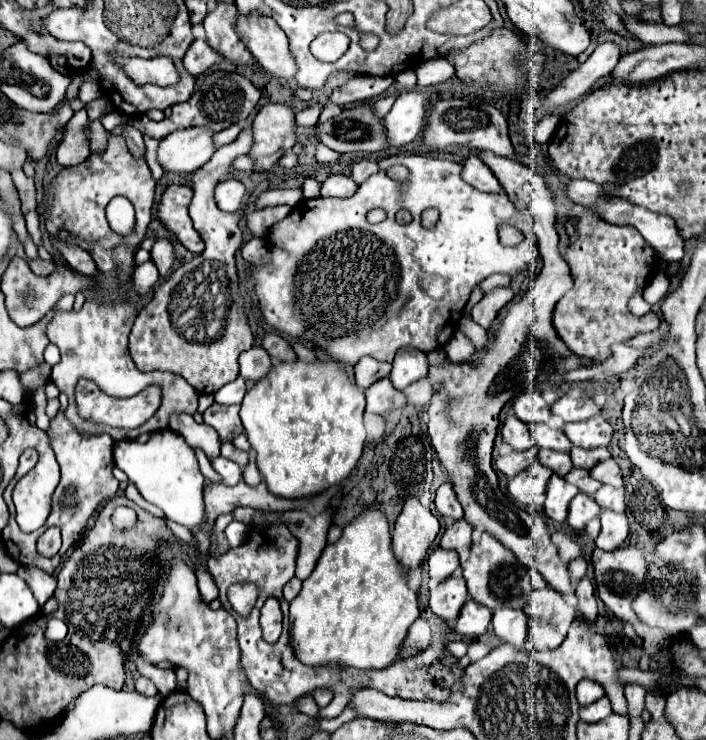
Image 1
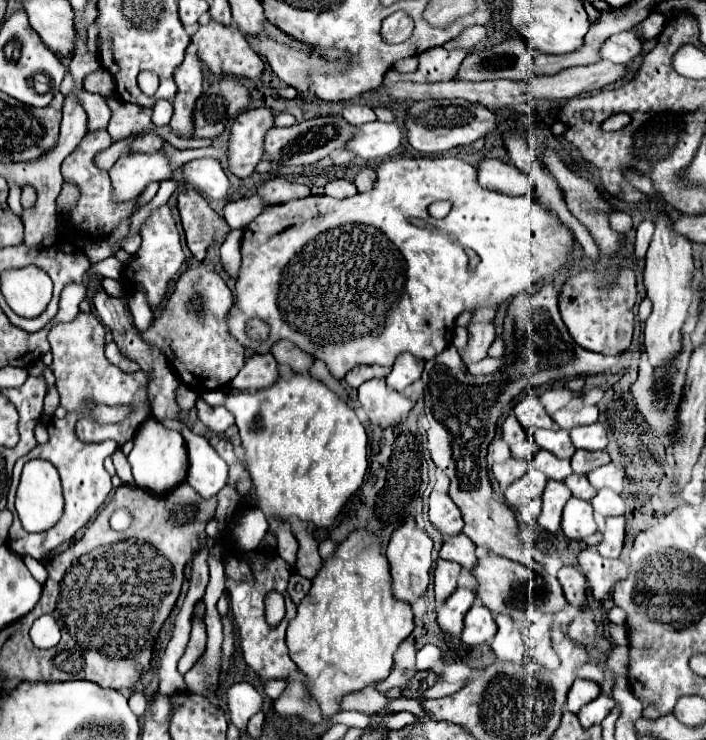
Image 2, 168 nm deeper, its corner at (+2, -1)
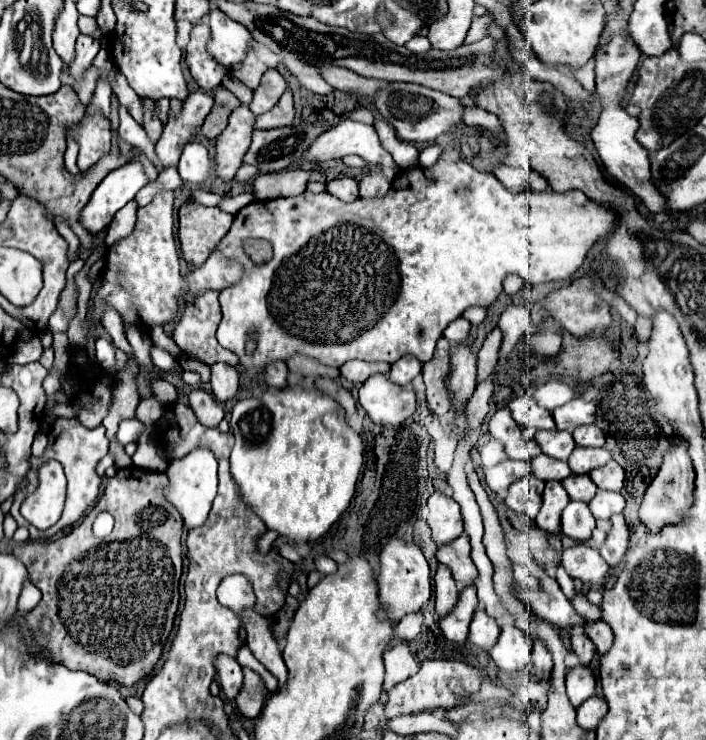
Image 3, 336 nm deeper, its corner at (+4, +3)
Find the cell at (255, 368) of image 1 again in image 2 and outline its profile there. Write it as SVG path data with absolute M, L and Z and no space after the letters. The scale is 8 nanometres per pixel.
M255 353L245 361L237 377L231 381L231 387L239 391L245 391L245 389L257 391L273 385L277 377L279 377L279 371L277 371L275 357L271 353L265 353L265 355Z

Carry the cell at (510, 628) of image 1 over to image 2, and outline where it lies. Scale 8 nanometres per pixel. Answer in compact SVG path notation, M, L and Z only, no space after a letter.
M497 615L495 623L499 629L491 643L491 649L495 651L497 659L521 663L525 657L525 641L521 637L519 627L513 623L509 615Z

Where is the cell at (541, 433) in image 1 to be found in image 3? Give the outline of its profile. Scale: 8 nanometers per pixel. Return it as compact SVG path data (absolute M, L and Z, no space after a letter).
M557 429L555 431L539 431L535 435L535 441L539 443L539 447L545 455L561 459L561 461L567 461L567 457L575 449L575 441L569 431L557 431Z

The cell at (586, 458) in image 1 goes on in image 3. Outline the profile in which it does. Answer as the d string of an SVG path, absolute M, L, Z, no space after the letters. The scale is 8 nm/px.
M575 447L571 457L569 457L569 467L575 475L589 473L591 469L603 467L605 463L611 461L611 453L607 449L585 449L585 447Z

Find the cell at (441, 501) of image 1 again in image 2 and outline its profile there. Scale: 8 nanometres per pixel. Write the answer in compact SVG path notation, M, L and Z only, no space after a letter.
M431 491L429 495L429 519L445 535L457 535L463 529L461 511L453 505L453 499L447 493Z

